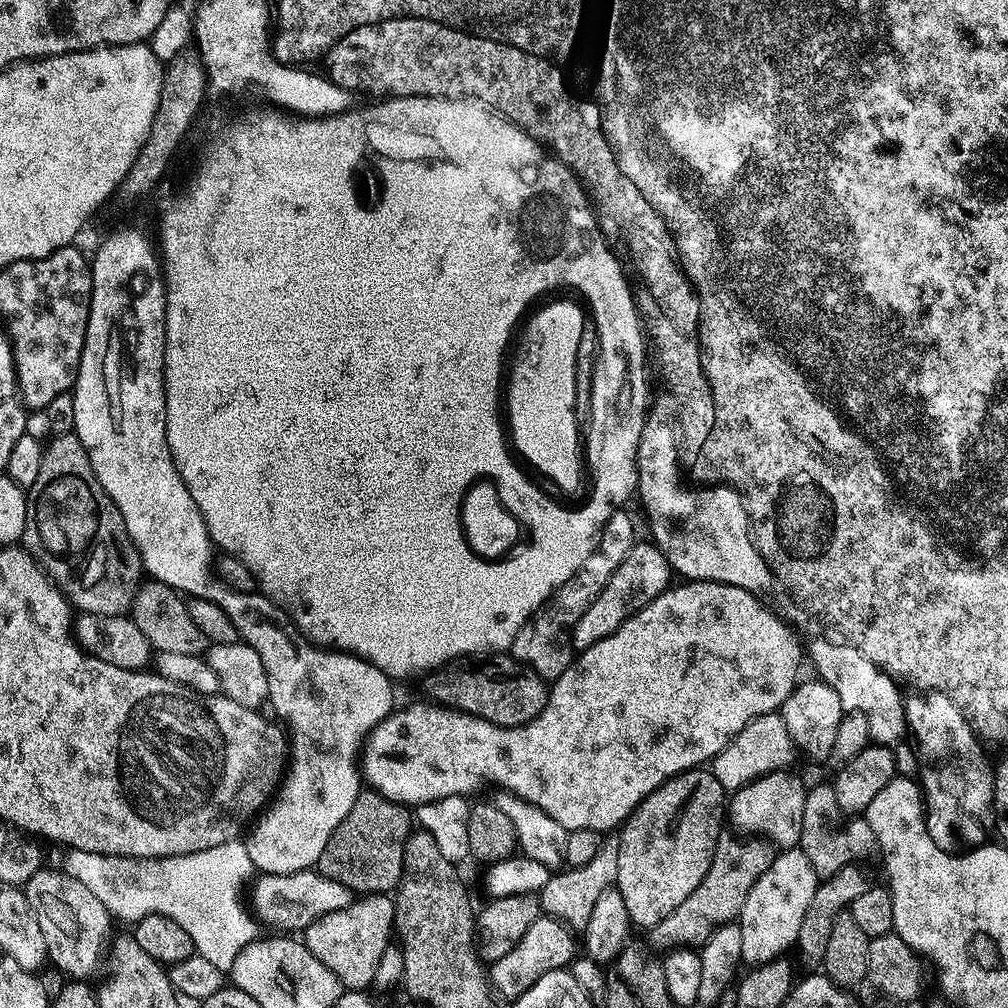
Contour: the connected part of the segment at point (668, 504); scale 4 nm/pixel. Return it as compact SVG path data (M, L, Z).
M653 403L647 409L642 438L638 438L636 451L636 492L640 504L644 507L644 516L648 519L648 532L651 543L659 548L666 558L673 573L685 581L705 580L706 582L722 582L730 586L738 586L753 594L759 588L768 588L774 584L774 577L768 570L768 564L756 548L752 529L748 522L748 509L743 496L735 488L719 482L711 486L691 488L680 473L681 449L678 447L678 412L668 404Z

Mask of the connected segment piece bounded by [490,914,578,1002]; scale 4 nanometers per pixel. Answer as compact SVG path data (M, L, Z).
M542 914L532 923L530 930L522 934L522 942L518 942L514 950L491 961L490 979L493 987L501 997L515 1002L519 996L526 994L526 990L530 990L530 986L534 986L534 982L538 982L538 978L542 978L542 974L567 969L568 963L576 956L576 948L578 952L577 933L563 921Z

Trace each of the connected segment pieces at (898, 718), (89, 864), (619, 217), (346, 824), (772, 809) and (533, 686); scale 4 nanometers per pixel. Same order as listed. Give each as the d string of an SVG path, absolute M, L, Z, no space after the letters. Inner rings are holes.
M816 640L809 648L807 645L807 659L808 656L812 659L812 668L816 671L813 673L838 693L841 709L845 713L861 712L866 716L871 728L871 739L885 748L891 748L892 753L896 755L897 773L911 777L917 771L918 765L913 745L900 744L904 736L906 740L902 692L896 689L896 682L885 669L870 662L870 658L866 658L866 654L859 652L853 644L832 640Z
M239 839L185 856L103 856L77 848L67 854L63 871L82 882L82 886L106 906L109 916L129 922L141 920L146 914L166 914L166 918L174 918L174 922L190 934L196 955L207 958L220 972L231 973L238 954L257 939L257 917L250 908L248 913L244 905L244 887L254 876L254 869L247 843Z
M400 16L397 20L384 20L381 24L367 24L361 28L355 28L354 31L343 36L338 43L332 45L327 52L323 53L322 61L323 60L325 66L328 67L328 69L326 69L328 79L334 81L338 86L347 88L348 91L353 94L359 94L359 92L365 88L368 92L377 92L377 97L380 98L391 98L394 96L444 96L448 100L471 98L479 100L481 104L485 104L487 108L492 109L494 112L506 114L512 123L519 125L524 132L551 149L551 151L555 153L559 159L563 160L573 172L582 174L582 176L584 172L585 177L583 176L583 179L590 185L591 199L598 205L599 211L609 218L618 221L619 227L622 229L622 240L624 236L625 242L628 243L626 252L629 257L633 254L648 254L648 250L652 248L652 250L664 250L666 258L670 258L672 264L681 264L680 252L676 249L676 238L672 229L669 227L668 221L660 215L659 208L655 208L655 206L640 193L638 186L632 184L631 176L624 174L618 166L614 145L602 127L601 105L597 103L595 99L587 98L588 100L583 100L582 97L575 96L575 94L568 89L567 82L564 81L565 73L562 71L561 65L554 62L554 70L552 70L553 61L549 59L547 55L524 51L518 44L503 44L500 40L491 40L485 36L473 36L472 33L465 32L462 28L452 28L446 32L446 30L442 30L442 24L434 22L433 20L423 20L417 16Z
M375 790L361 791L354 806L350 806L350 814L330 834L318 870L326 878L342 882L354 894L391 893L404 876L404 855L413 831L414 820L405 805L396 804Z
M785 770L783 772L771 772L746 786L742 786L736 792L731 793L726 804L726 814L731 825L744 834L753 834L765 840L772 841L777 849L797 847L802 838L802 813L806 810L806 794L808 788L798 777L795 771Z
M492 654L480 658L457 658L423 677L424 692L429 701L456 712L465 712L494 722L503 728L517 728L529 724L546 706L549 685L532 669L511 654ZM500 695L500 699L496 699Z

